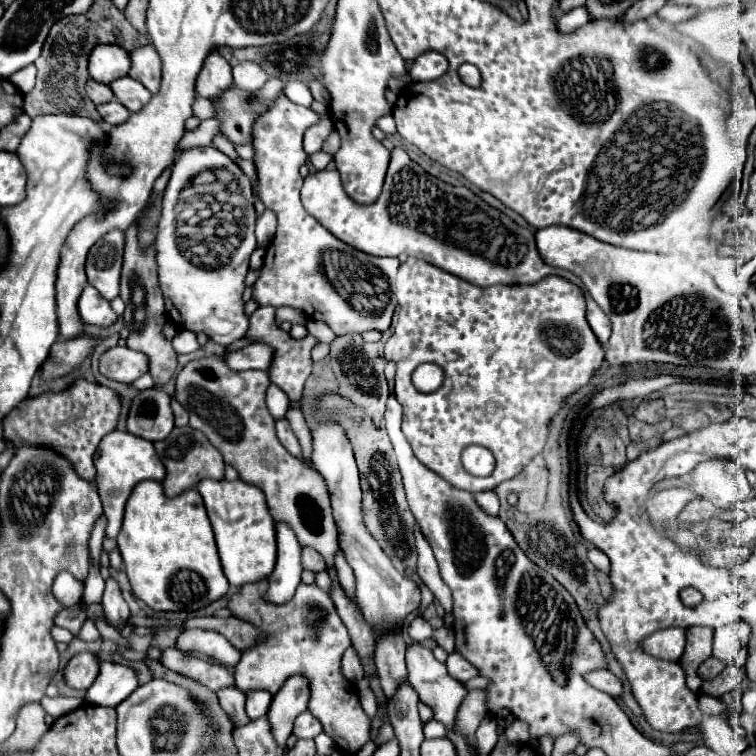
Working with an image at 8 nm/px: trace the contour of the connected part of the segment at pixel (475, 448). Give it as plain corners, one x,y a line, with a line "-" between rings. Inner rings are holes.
469,445
463,451
463,467
471,475
491,475
493,467
495,467
495,459
487,449
483,449
479,445

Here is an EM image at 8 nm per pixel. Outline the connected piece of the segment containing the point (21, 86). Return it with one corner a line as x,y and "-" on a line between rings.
29,65
29,67
23,67
21,71
13,73
13,75
9,77
9,81
11,81
11,83
25,95
25,93
29,93
29,91
33,89
33,85
35,85
36,82
36,74
36,67

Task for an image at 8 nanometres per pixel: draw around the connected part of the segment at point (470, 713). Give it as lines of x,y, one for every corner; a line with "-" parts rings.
469,691
467,699
463,699
463,705
459,705
459,717
455,719
459,725
459,733
463,733
463,737
467,739
473,739
475,729
485,715
485,691

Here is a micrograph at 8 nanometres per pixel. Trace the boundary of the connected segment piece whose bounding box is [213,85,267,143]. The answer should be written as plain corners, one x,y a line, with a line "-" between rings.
235,85
227,89
213,105
219,111
217,119
221,121
221,135
225,135
231,143
249,143
253,121
267,109
267,105
251,103
249,93
237,89

